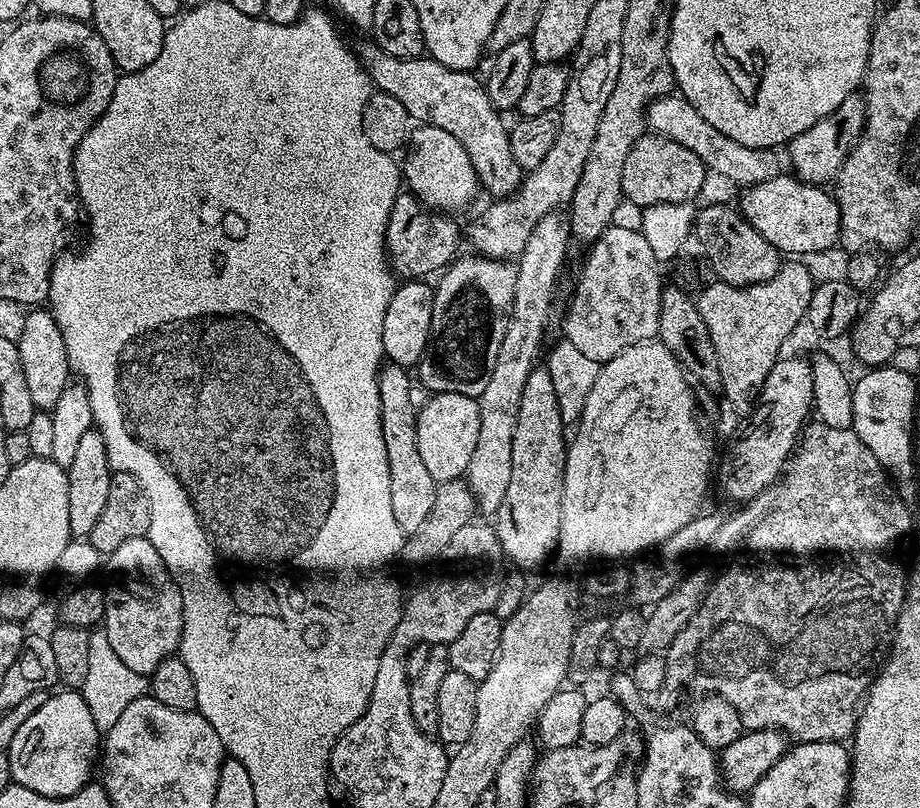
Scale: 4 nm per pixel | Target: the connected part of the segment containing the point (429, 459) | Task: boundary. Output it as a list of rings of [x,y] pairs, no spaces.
[[[437,392],[427,397],[429,400],[425,402],[416,413],[416,429],[418,430],[418,451],[422,454],[422,462],[426,466],[426,470],[430,470],[430,478],[434,478],[438,482],[445,480],[459,480],[467,473],[468,463],[470,462],[470,454],[474,454],[474,446],[478,442],[478,422],[480,421],[480,402],[479,399],[470,396],[457,396],[454,392]]]

